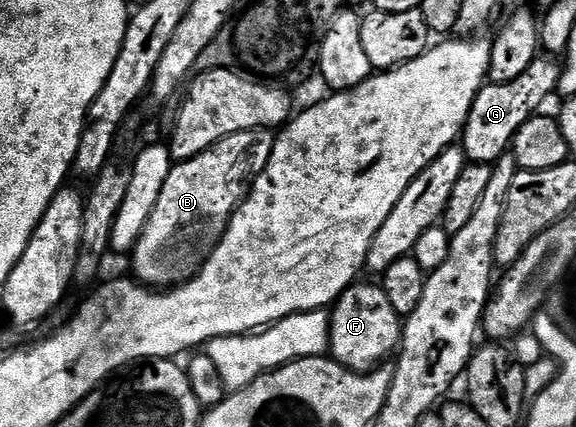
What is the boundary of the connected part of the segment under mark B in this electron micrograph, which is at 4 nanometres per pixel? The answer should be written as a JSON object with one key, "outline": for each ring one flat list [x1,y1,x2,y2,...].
{"outline":[[250,129,229,135,218,141,213,147,201,151,188,161,172,164,169,179,165,179,165,187,161,187,161,195,157,199,157,207,149,215,145,223,145,231,141,231,141,239,137,239,129,260,135,268,134,276,148,287,174,287,191,280,199,274,199,269,210,257,217,243,225,235,227,225,236,209,247,196,252,180,269,163,269,155,275,146,276,134,270,129]]}

